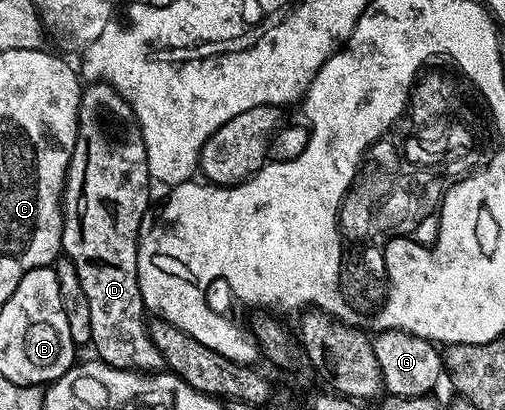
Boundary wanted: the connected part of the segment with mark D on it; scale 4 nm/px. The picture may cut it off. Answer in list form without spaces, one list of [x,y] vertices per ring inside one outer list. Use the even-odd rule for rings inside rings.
[[[98,80],[88,84],[79,104],[79,130],[77,143],[67,168],[67,182],[63,188],[63,248],[66,260],[73,263],[81,288],[89,298],[89,323],[93,326],[91,345],[94,356],[118,369],[133,369],[150,373],[164,368],[165,362],[157,343],[153,343],[149,328],[149,314],[143,308],[141,287],[137,279],[137,251],[139,226],[148,216],[147,204],[151,201],[153,182],[147,170],[145,139],[141,127],[121,94]]]

